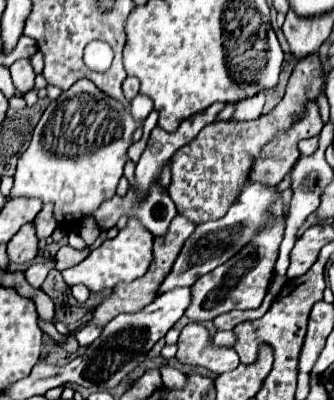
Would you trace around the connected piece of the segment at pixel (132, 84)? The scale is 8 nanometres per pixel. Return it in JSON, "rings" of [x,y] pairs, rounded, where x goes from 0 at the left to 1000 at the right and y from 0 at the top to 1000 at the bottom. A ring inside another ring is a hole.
{"rings":[[[380,193],[380,198],[368,203],[368,233],[374,233],[380,253],[392,253],[392,248],[416,233],[416,198],[404,198],[404,193]]]}

